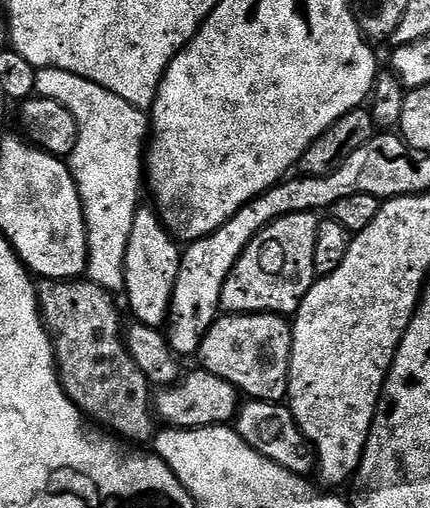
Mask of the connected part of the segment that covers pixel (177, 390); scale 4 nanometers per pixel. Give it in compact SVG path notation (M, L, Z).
M195 367L192 373L184 372L173 385L160 388L153 397L153 412L164 426L173 429L200 429L214 425L231 425L239 416L241 394L221 375Z

